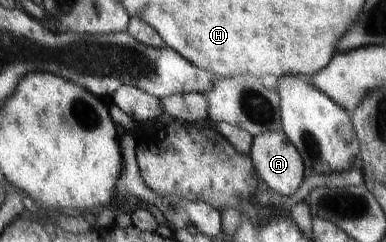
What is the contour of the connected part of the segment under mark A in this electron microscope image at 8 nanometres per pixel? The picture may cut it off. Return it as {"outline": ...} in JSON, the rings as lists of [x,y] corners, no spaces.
{"outline":[[[283,131],[256,135],[249,157],[266,188],[282,196],[290,196],[298,190],[305,164]]]}

